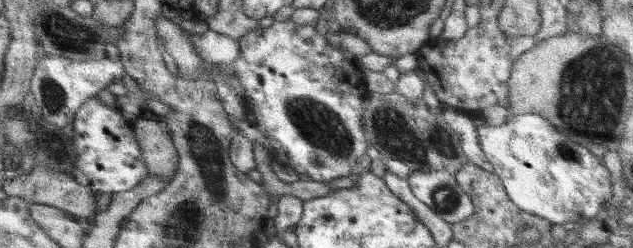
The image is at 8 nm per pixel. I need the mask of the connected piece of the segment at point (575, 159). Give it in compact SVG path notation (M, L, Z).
M535 112L511 116L503 125L481 125L477 127L479 144L485 158L493 165L495 176L502 182L504 191L519 210L547 219L553 224L573 222L580 219L593 220L611 201L613 195L611 173L606 165L583 145L568 139L559 132L545 116Z

